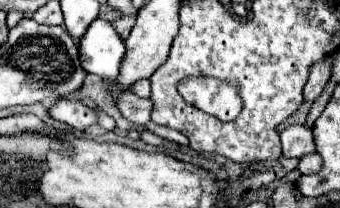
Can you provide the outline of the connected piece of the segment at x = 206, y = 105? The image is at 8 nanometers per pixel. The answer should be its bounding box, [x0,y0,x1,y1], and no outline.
[179,78,243,122]

